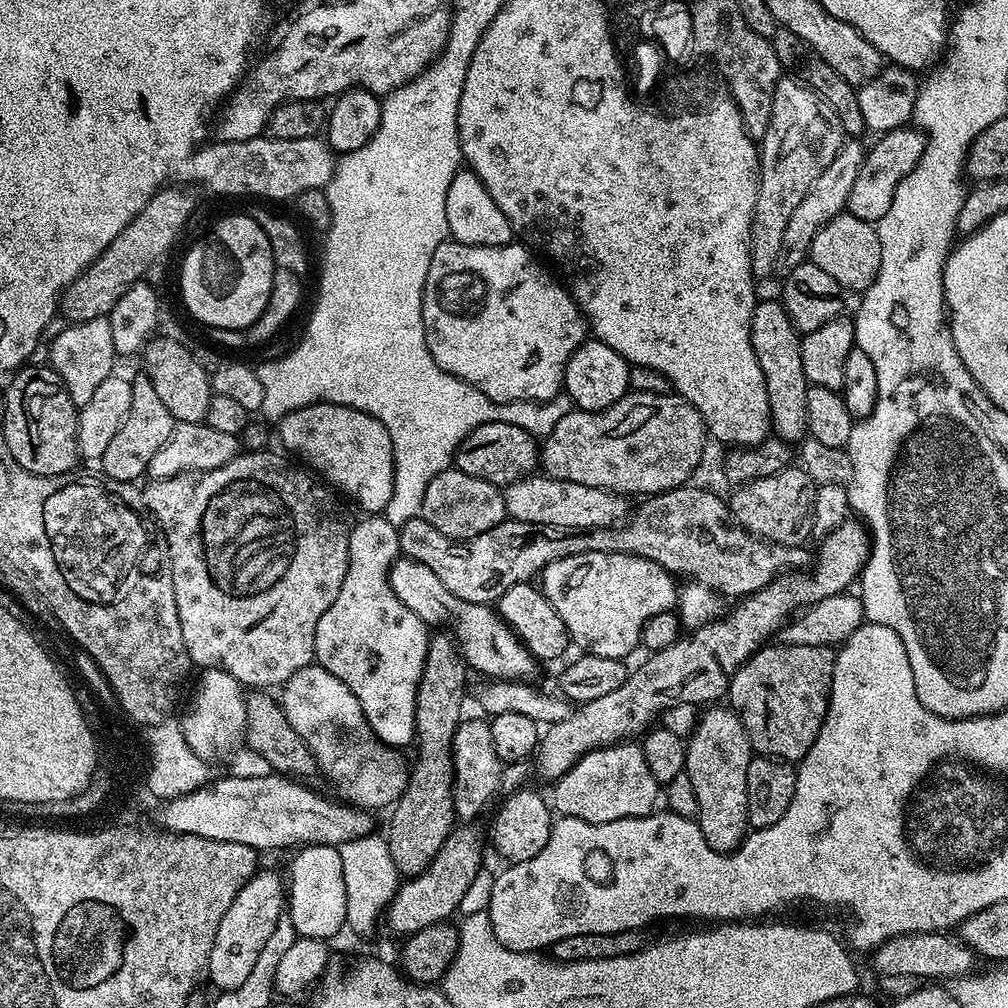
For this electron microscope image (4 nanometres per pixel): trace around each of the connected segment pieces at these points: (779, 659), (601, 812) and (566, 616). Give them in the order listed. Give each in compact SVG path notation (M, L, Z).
M776 642L773 648L765 646L754 653L736 671L728 687L726 700L744 724L753 753L785 762L799 762L804 759L810 746L814 746L814 738L818 738L818 730L828 713L835 661L836 652L826 646L790 646Z
M617 742L608 748L587 752L551 788L550 804L560 816L582 818L582 822L595 824L650 816L662 792L654 774L650 774L650 766L646 766L640 744L636 742Z
M583 552L558 558L538 577L538 587L562 618L569 641L589 656L615 660L624 660L641 647L642 626L654 614L673 611L678 600L675 582L673 573L662 566L621 552Z

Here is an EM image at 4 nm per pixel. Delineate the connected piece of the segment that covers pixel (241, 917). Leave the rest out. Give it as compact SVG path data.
M264 870L255 872L250 878L250 882L246 882L246 886L242 886L242 890L238 890L238 898L234 898L234 902L230 902L230 910L226 910L226 914L222 914L222 922L218 922L218 934L214 934L214 942L208 955L206 976L207 979L212 979L216 990L229 992L242 986L242 982L250 975L254 962L258 962L258 953L261 952L262 945L268 941L270 934L278 926L278 918L285 915L285 912L285 881L280 881L280 876L276 872L264 872Z

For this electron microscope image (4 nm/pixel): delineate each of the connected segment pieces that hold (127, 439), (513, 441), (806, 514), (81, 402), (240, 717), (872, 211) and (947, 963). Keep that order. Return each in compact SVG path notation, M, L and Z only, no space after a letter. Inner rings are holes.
M143 374L133 375L131 382L130 414L126 414L126 422L122 422L118 434L114 434L112 441L107 444L106 454L102 454L98 461L99 471L103 475L109 476L111 480L126 482L127 484L139 481L139 476L143 477L147 473L150 458L154 458L154 454L158 454L158 450L162 450L162 446L166 446L166 438L170 438L170 434L178 422L170 414L170 410L166 410L166 405L158 398L158 394L154 391L154 382L150 382L148 376Z
M486 422L478 430L470 430L464 441L458 446L454 457L454 466L470 478L482 478L497 486L507 486L535 473L540 462L540 449L537 437L531 436L522 426L510 422Z
M790 466L778 474L770 474L766 478L749 480L747 484L739 485L730 499L730 511L733 520L744 528L749 534L759 536L760 539L774 544L790 544L800 546L804 539L812 536L812 507L816 501L816 489L818 485L812 481L810 474L806 474L803 467Z
M99 316L81 324L69 323L64 327L68 328L62 329L48 348L47 363L59 374L77 409L82 409L86 402L90 402L90 398L94 398L98 386L102 386L102 382L106 382L106 378L113 375L115 368L112 367L118 363L114 337L110 335L110 322L107 316Z
M217 668L203 669L192 696L192 700L180 716L183 734L196 756L207 762L228 755L239 743L242 744L247 733L247 699L243 685L232 675Z
M903 126L894 129L892 132L883 133L880 140L873 148L867 149L862 170L858 170L858 178L854 178L854 190L850 190L847 211L852 213L854 218L862 218L869 222L875 222L890 210L890 202L894 198L894 190L902 182L910 170L922 158L926 137L919 128L915 126Z
M947 931L911 932L895 936L876 947L870 959L880 976L910 976L920 982L955 982L969 975L978 963L976 953L960 941L959 935Z

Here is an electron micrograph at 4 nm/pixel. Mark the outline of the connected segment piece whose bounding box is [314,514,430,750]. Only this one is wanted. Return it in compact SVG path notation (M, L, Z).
M368 514L351 525L350 554L346 578L342 582L342 590L338 590L338 598L330 605L330 610L318 618L318 630L314 634L315 663L334 674L358 698L362 706L362 714L368 722L377 740L383 741L398 750L411 745L416 739L415 700L416 688L422 678L423 664L426 662L429 625L414 614L394 594L388 584L388 571L401 555L400 530L390 526L390 522L382 514Z

